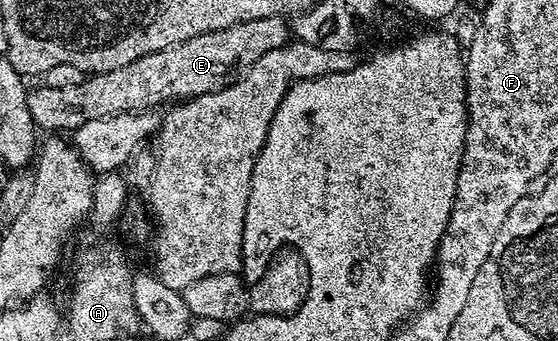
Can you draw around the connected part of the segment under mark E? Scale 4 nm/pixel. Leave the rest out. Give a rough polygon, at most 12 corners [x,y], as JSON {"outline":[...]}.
{"outline":[[285,17],[198,34],[78,86],[32,86],[37,129],[230,86],[289,43]]}

